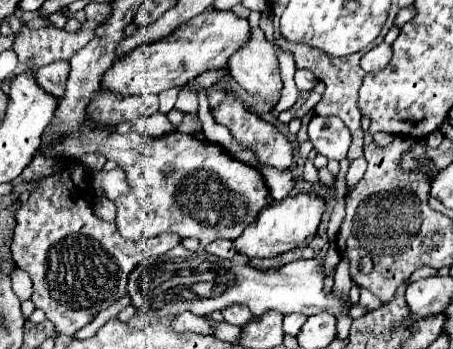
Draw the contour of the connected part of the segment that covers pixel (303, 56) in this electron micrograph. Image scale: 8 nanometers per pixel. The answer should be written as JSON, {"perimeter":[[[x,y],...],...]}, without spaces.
{"perimeter":[[[289,45],[287,51],[293,53],[297,67],[311,69],[315,73],[315,77],[325,83],[325,95],[321,97],[321,101],[317,105],[317,113],[319,115],[337,115],[337,117],[341,117],[345,121],[345,125],[349,127],[351,135],[353,135],[353,143],[349,147],[347,157],[349,157],[349,161],[361,157],[363,155],[363,129],[361,129],[361,113],[359,113],[359,105],[357,105],[357,91],[359,91],[359,85],[361,85],[363,75],[365,75],[365,71],[359,65],[359,59],[365,51],[345,55],[345,57],[321,55],[321,49],[315,49],[311,45]]]}

